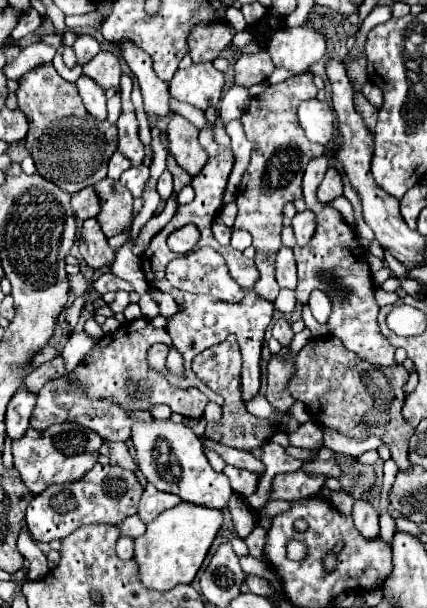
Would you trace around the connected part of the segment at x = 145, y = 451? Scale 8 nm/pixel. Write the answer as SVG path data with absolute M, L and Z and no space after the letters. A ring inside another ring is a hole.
M172 420L136 422L136 426L132 428L132 442L136 448L134 460L138 464L138 470L158 490L172 492L182 500L202 506L212 506L212 508L228 506L228 500L234 494L234 490L224 474L216 474L212 466L208 466L202 442L190 426L174 424Z

